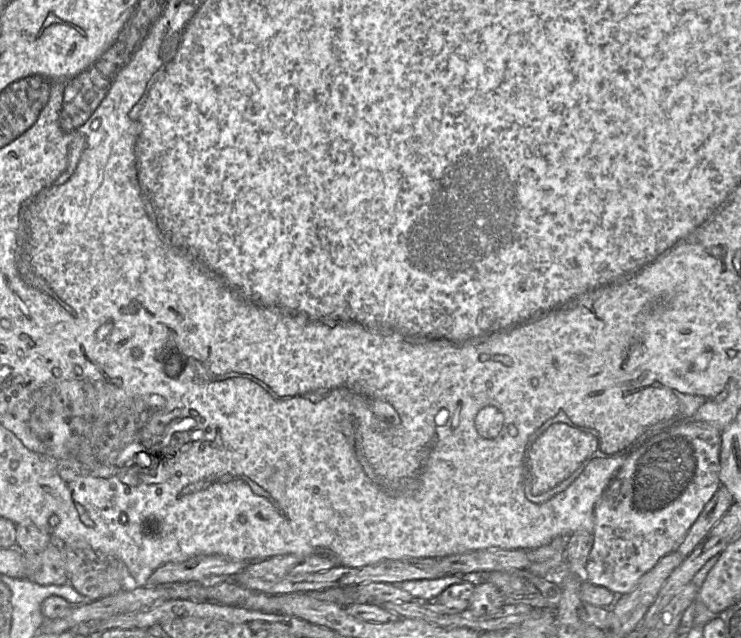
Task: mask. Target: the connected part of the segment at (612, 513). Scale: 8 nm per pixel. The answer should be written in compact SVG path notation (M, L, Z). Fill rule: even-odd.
M707 422L679 423L649 438L628 455L595 506L593 546L582 580L604 587L617 597L625 595L662 557L677 550L721 484L721 433L722 430Z

